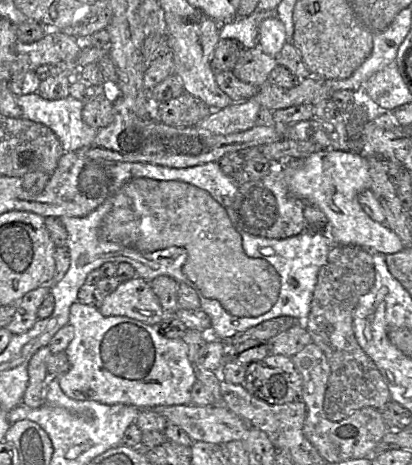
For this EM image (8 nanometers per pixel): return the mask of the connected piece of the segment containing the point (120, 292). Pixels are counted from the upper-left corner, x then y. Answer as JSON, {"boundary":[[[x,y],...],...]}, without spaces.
{"boundary":[[[137,275],[105,296],[99,311],[105,317],[126,316],[149,325],[159,323],[165,313],[150,282]]]}

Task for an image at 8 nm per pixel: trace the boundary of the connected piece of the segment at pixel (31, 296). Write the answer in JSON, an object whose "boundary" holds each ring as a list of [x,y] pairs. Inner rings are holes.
{"boundary":[[[51,284],[41,285],[27,292],[19,301],[15,314],[6,328],[13,334],[21,334],[33,327],[38,319],[38,309],[50,293]]]}

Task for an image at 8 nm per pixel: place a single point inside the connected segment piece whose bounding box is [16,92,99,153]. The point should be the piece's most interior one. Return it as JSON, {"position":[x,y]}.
{"position":[64,117]}

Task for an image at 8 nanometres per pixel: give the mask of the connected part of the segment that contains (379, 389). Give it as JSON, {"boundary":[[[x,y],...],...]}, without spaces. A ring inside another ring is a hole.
{"boundary":[[[335,245],[318,273],[310,312],[303,322],[312,343],[322,350],[330,366],[324,408],[328,417],[334,421],[365,407],[381,411],[391,401],[384,377],[359,346],[353,331],[354,310],[360,298],[375,283],[372,253],[378,252],[349,245]]]}

